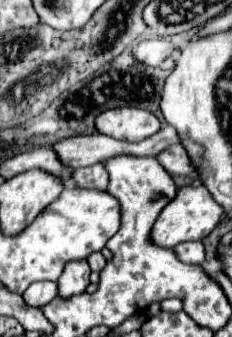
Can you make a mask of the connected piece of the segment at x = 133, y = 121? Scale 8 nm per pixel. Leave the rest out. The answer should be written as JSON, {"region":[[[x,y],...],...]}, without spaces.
{"region":[[[117,107],[103,111],[97,115],[95,125],[99,133],[129,143],[139,143],[161,129],[161,123],[153,113],[137,107]]]}

